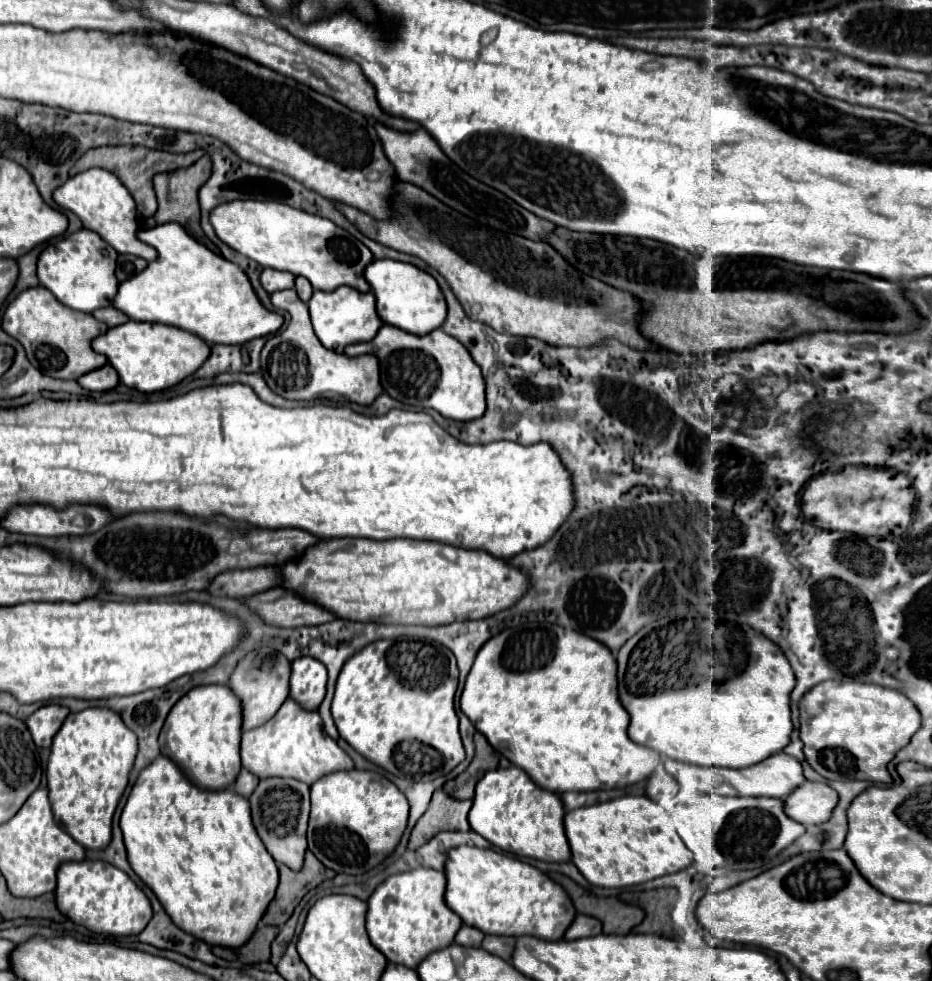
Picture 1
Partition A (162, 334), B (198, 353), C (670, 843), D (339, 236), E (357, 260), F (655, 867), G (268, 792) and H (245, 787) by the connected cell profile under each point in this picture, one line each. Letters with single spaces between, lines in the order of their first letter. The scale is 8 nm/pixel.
A B
C F
D E
G
H

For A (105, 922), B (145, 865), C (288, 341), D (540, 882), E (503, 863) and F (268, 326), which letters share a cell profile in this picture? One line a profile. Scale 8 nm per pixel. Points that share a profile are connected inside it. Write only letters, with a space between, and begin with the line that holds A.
A
B
C
D E
F

